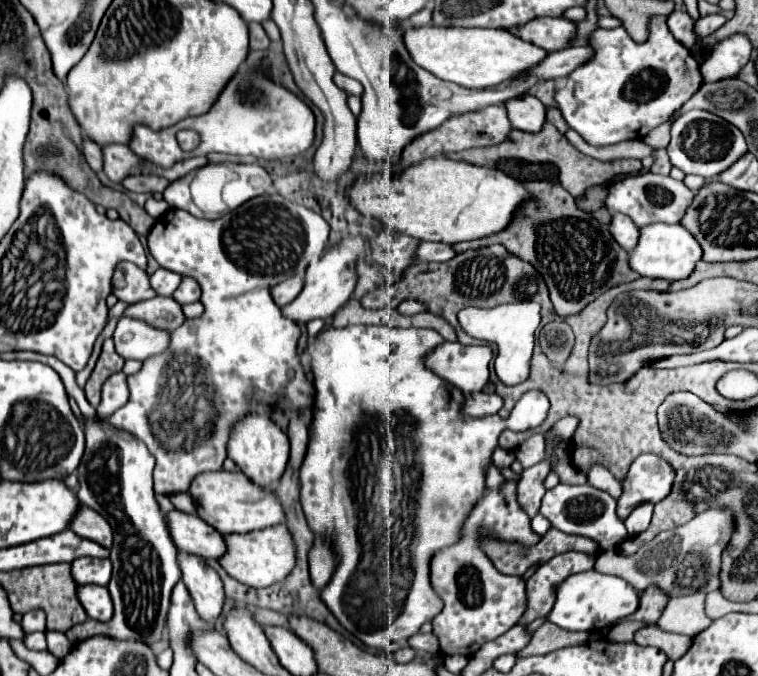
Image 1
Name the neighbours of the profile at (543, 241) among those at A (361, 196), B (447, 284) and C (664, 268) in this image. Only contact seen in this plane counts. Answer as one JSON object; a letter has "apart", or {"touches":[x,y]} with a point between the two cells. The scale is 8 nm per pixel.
{"A":{"touches":[511,223]},"B":{"touches":[524,261]},"C":{"touches":[632,267]}}

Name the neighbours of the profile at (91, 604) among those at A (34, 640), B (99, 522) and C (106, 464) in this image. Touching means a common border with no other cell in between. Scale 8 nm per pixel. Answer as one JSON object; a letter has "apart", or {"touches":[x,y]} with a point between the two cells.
{"A":"apart","B":"apart","C":{"touches":[113,609]}}

